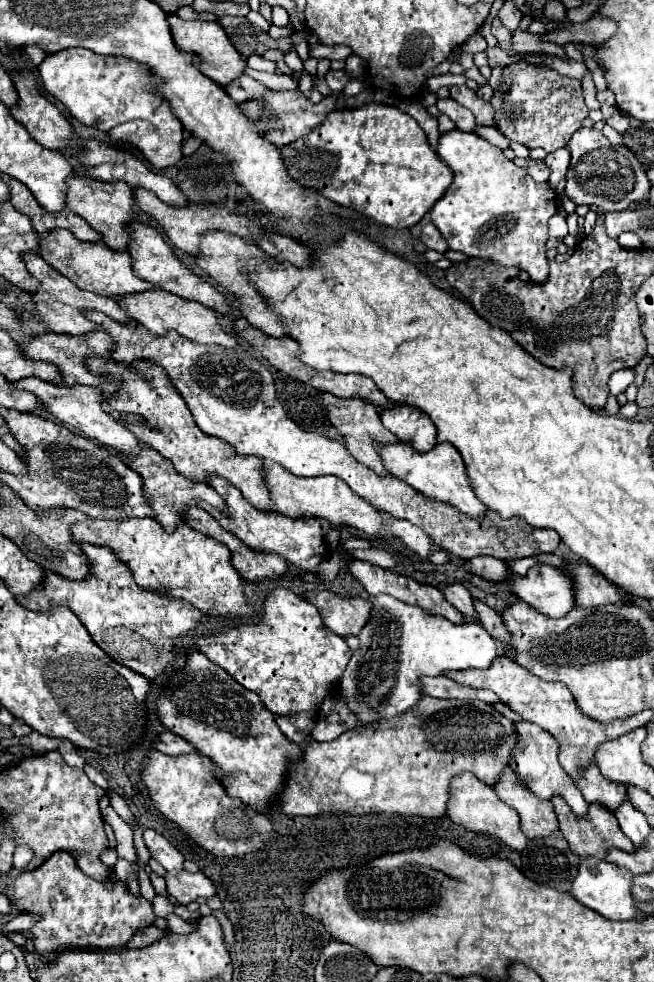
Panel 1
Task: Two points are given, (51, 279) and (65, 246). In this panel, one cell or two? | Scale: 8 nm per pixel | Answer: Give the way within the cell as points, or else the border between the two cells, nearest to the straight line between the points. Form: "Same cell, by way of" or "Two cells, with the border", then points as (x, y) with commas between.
Two cells, with the border (38, 255), (42, 256), (44, 261), (47, 261), (54, 269), (57, 269), (64, 277), (68, 277), (80, 289), (103, 295), (119, 302)

